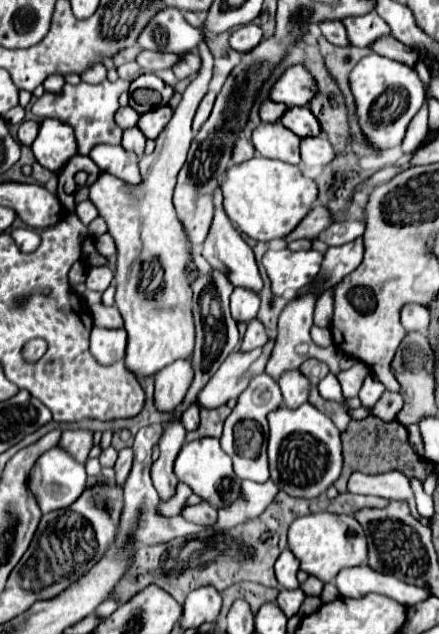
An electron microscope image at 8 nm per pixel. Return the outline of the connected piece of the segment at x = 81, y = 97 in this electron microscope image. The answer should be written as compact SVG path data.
M118 78L116 82L104 80L96 86L86 84L86 82L80 82L76 86L64 84L60 94L44 92L44 96L34 102L32 112L38 118L58 118L58 120L70 124L76 132L78 152L88 156L88 152L98 144L120 144L122 130L114 122L114 112L118 110L118 96L124 90L128 90L128 86L130 86L130 80L122 80L122 78Z

